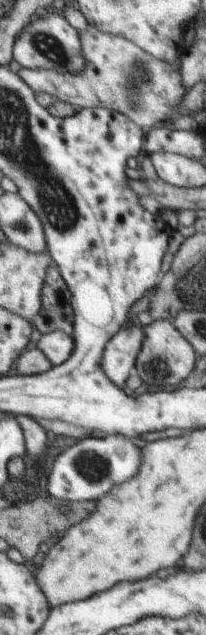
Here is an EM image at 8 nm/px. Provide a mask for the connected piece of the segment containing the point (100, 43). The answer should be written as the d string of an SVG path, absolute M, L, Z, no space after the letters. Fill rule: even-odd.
M88 24L80 31L83 40L83 56L86 68L77 74L59 73L57 70L25 69L17 75L33 89L34 92L46 92L55 100L62 100L77 110L104 107L114 112L130 117L143 130L151 130L154 126L170 123L173 118L180 116L178 104L189 90L181 75L181 55L173 63L154 57L154 68L148 74L148 82L138 88L132 88L132 82L138 74L138 64L144 60L144 52L133 41L123 36L100 32L98 28Z

